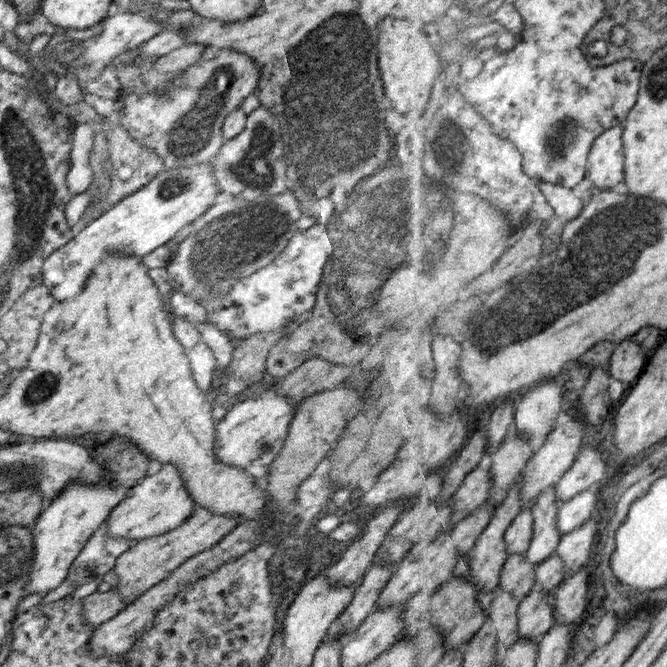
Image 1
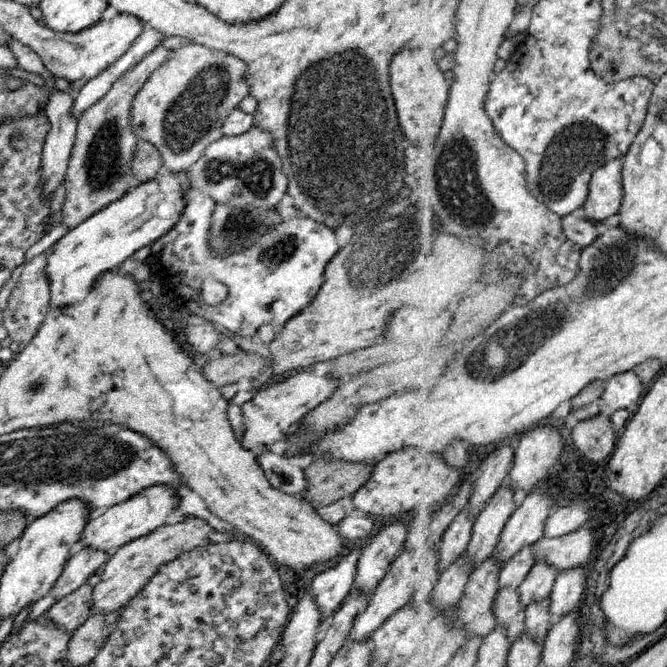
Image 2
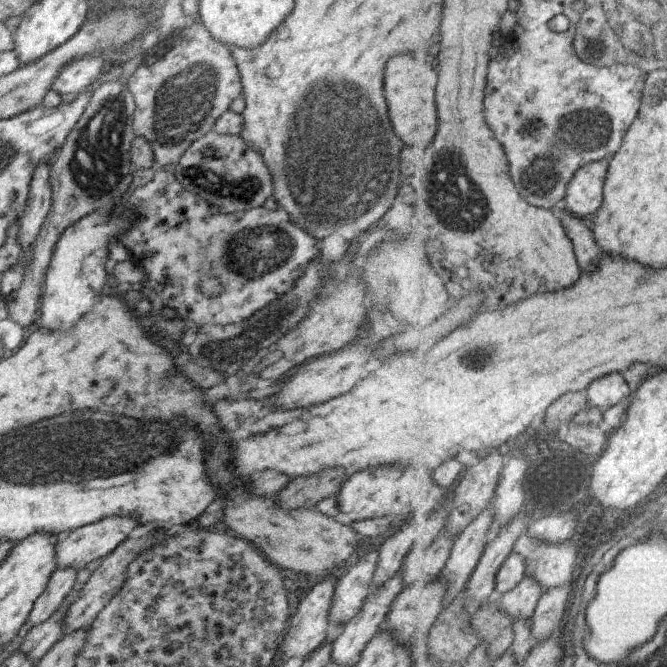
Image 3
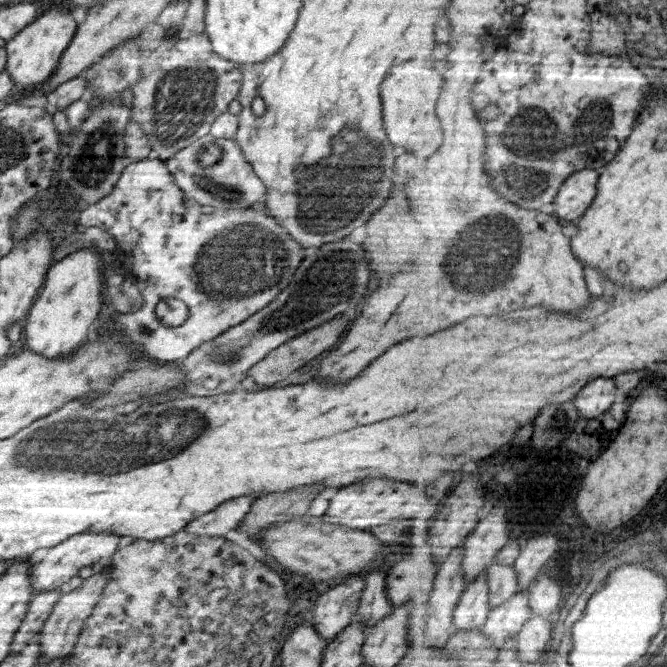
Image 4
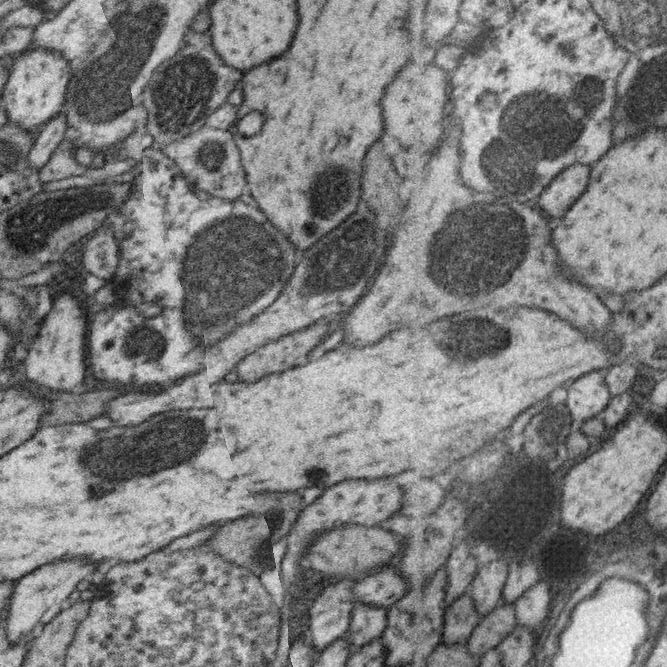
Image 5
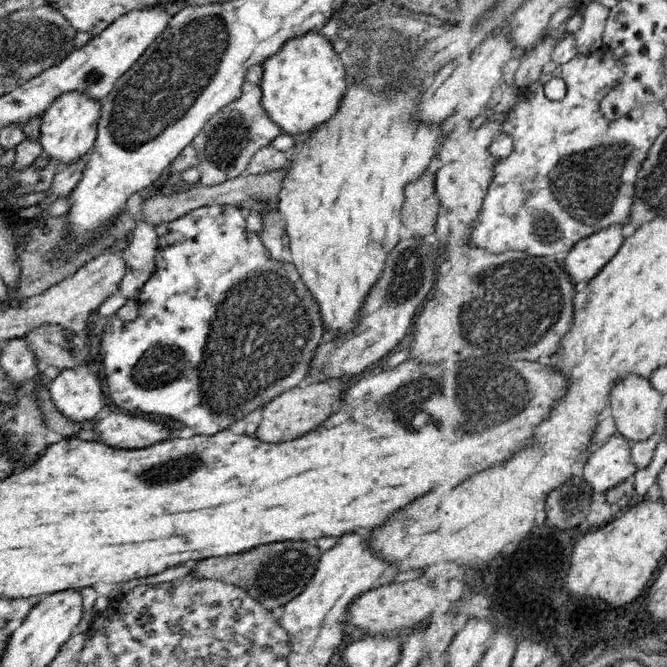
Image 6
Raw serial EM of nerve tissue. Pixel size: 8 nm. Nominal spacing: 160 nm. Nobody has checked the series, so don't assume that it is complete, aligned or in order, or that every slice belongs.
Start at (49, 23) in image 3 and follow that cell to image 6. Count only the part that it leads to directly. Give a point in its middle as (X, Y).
(69, 127)

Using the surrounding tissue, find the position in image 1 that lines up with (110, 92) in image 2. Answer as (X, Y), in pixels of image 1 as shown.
(108, 100)

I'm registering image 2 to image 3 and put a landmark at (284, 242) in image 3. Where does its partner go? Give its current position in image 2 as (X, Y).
(289, 247)

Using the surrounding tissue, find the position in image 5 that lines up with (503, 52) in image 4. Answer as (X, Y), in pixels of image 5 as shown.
(501, 42)

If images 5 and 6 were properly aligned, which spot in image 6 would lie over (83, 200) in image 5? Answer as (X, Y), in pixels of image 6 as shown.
(118, 216)

